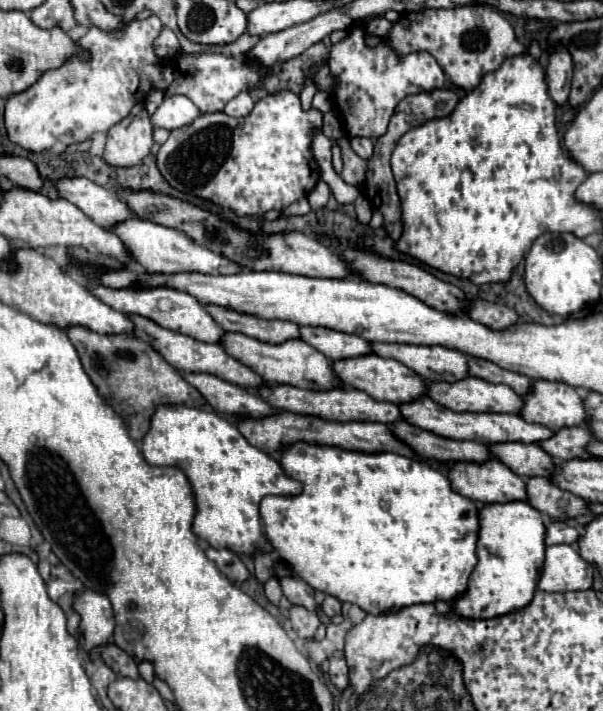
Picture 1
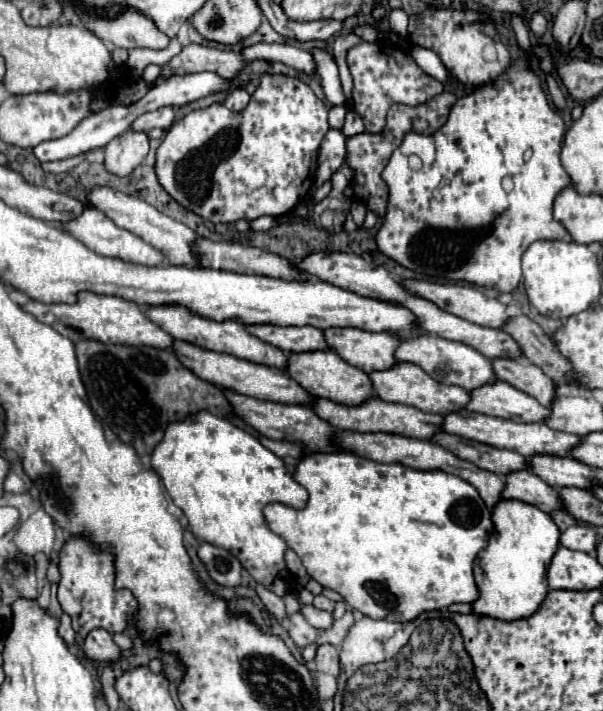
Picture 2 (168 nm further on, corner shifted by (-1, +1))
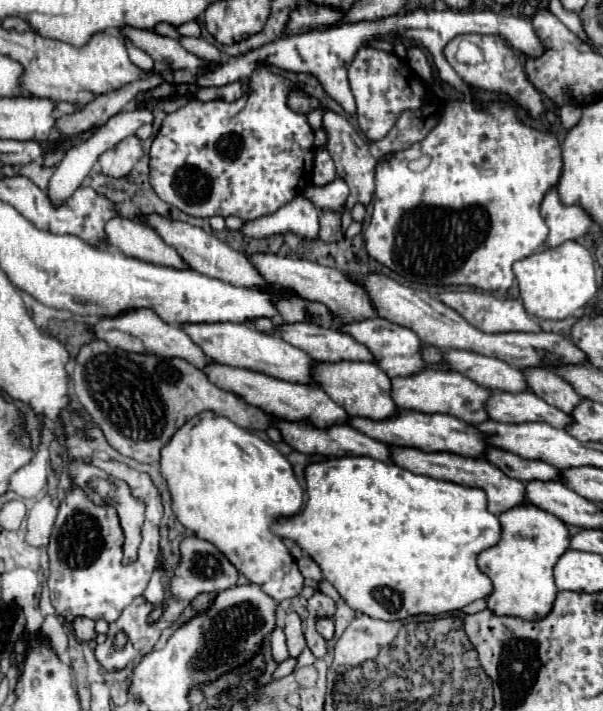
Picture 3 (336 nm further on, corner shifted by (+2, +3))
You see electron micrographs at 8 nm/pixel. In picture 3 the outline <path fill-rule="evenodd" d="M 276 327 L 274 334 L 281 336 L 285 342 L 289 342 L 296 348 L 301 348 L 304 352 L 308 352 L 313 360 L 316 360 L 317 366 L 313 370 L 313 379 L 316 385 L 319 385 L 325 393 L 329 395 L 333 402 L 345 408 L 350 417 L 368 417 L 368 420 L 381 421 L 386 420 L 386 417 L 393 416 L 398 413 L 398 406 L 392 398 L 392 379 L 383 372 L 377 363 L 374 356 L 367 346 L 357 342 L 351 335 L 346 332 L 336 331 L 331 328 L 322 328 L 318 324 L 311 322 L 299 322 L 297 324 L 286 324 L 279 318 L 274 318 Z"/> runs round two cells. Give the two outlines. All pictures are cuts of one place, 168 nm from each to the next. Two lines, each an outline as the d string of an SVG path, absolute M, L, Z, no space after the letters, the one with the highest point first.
M274 318L274 321L276 323L274 334L278 334L292 346L308 352L318 363L343 361L375 363L369 348L346 332L322 328L311 322L286 324L279 318Z
M332 362L317 363L313 379L333 402L345 408L350 417L368 417L368 420L381 421L398 413L398 406L392 398L392 379L383 372L377 363L371 362Z

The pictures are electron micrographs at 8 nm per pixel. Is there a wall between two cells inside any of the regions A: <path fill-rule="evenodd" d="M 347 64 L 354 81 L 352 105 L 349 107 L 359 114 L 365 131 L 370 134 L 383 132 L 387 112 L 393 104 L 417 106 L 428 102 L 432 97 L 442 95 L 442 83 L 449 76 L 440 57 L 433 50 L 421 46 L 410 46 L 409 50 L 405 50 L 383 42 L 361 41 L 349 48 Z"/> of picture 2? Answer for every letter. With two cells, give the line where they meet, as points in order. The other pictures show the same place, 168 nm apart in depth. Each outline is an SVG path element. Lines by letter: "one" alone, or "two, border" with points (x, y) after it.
A: two, border (409, 49), (415, 63), (426, 73), (442, 82)

